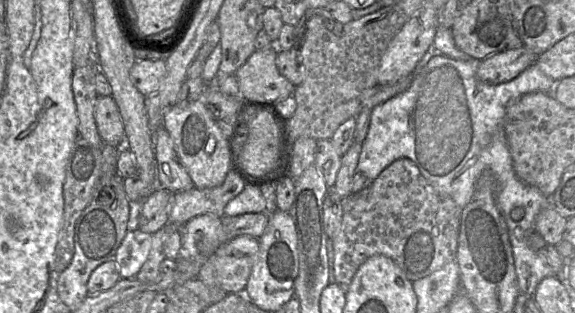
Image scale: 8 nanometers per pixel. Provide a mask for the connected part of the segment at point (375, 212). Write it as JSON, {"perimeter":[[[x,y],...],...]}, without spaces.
{"perimeter":[[[407,158],[394,161],[367,187],[342,199],[342,208],[341,227],[332,242],[336,284],[344,292],[348,291],[358,268],[374,255],[392,259],[411,282],[422,279],[456,260],[462,209],[450,196],[430,184],[418,167]]]}

